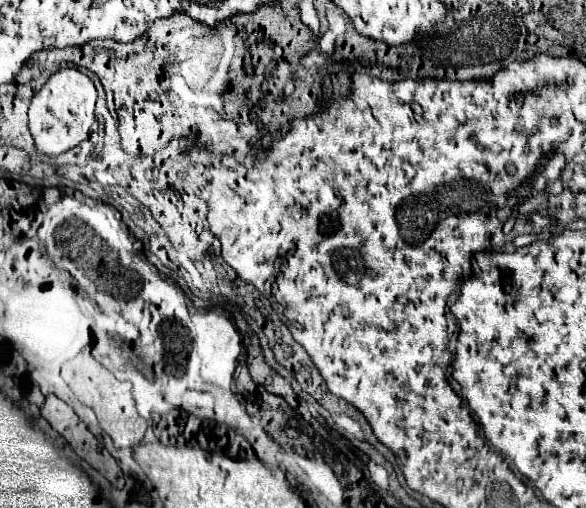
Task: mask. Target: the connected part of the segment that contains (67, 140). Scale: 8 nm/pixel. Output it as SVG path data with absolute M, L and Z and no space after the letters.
M76 69L56 71L46 81L46 85L32 97L28 109L30 133L34 137L38 153L56 157L88 139L90 125L94 123L94 103L96 103L96 89L90 77L86 77Z

